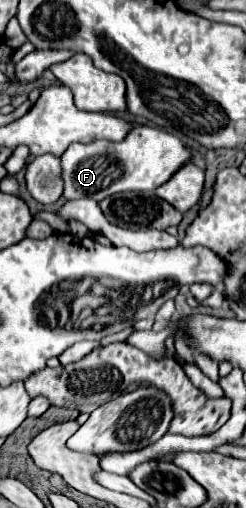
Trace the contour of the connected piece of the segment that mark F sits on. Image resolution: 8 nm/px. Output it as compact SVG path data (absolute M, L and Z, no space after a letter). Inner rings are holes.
M134 126L122 142L96 140L90 144L72 144L62 156L62 178L64 178L64 198L92 198L96 202L118 194L118 192L154 192L158 186L166 184L170 176L184 162L190 162L192 154L186 144L160 128Z

